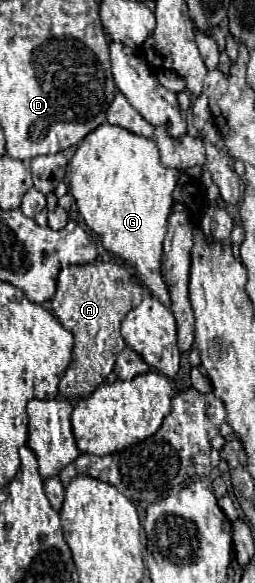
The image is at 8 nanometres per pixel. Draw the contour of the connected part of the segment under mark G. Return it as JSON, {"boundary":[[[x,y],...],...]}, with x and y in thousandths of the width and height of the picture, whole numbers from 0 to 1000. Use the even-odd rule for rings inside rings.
{"boundary":[[[400,211],[306,245],[267,300],[275,331],[337,386],[392,403],[408,427],[533,458],[557,485],[573,485],[596,506],[651,527],[675,520],[627,472],[627,441],[698,300],[706,293],[627,280],[620,249],[596,238],[431,211]]]}

